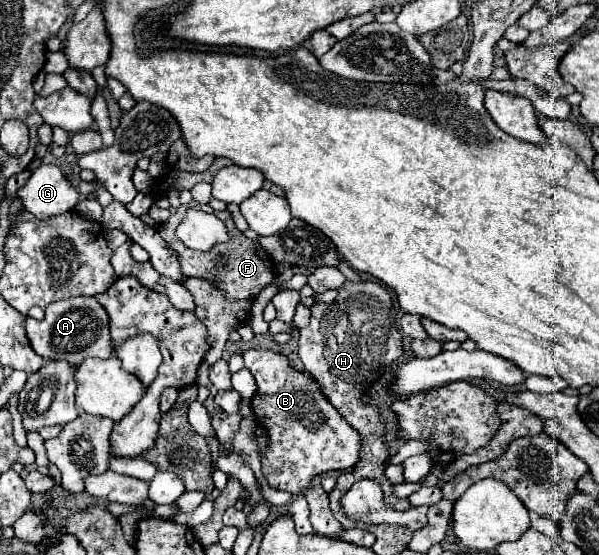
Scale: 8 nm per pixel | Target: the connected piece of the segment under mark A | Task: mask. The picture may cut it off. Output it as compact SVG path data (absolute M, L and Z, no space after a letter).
M77 295L77 297L69 297L65 301L51 303L47 307L45 319L37 321L37 319L27 317L25 327L27 327L27 337L29 337L33 351L47 361L65 359L65 361L73 361L77 365L87 357L97 357L97 359L113 357L113 341L111 341L111 333L107 329L109 327L107 311L95 297Z

